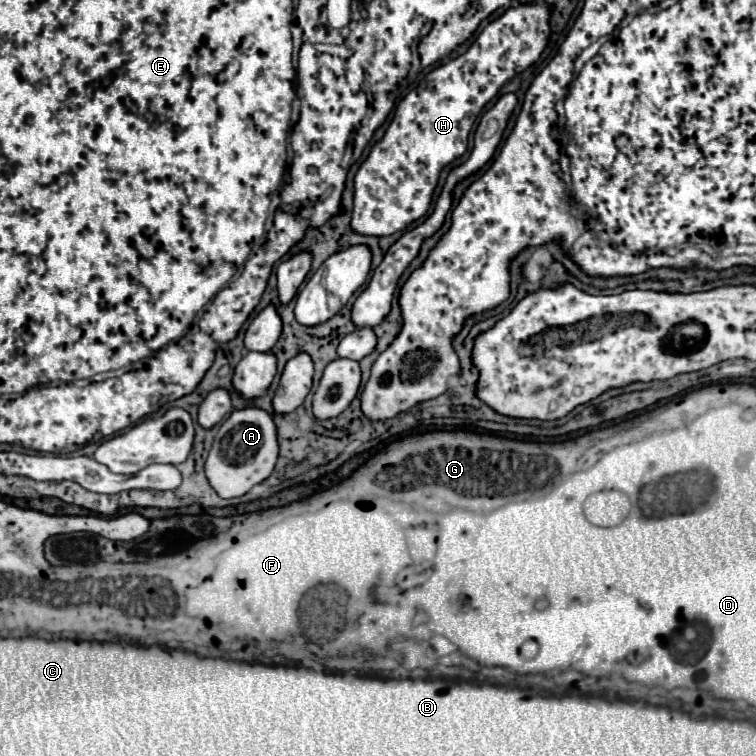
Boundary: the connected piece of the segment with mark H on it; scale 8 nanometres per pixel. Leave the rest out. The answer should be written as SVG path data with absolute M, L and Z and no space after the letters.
M520 4L510 8L498 20L490 22L476 42L458 58L434 68L416 90L412 90L396 108L396 114L384 138L370 150L354 178L354 210L352 230L364 236L390 236L406 230L412 222L422 218L432 202L432 192L438 186L440 172L446 164L460 158L468 148L468 134L482 108L498 94L498 90L516 74L534 64L548 44L550 36L550 4Z

